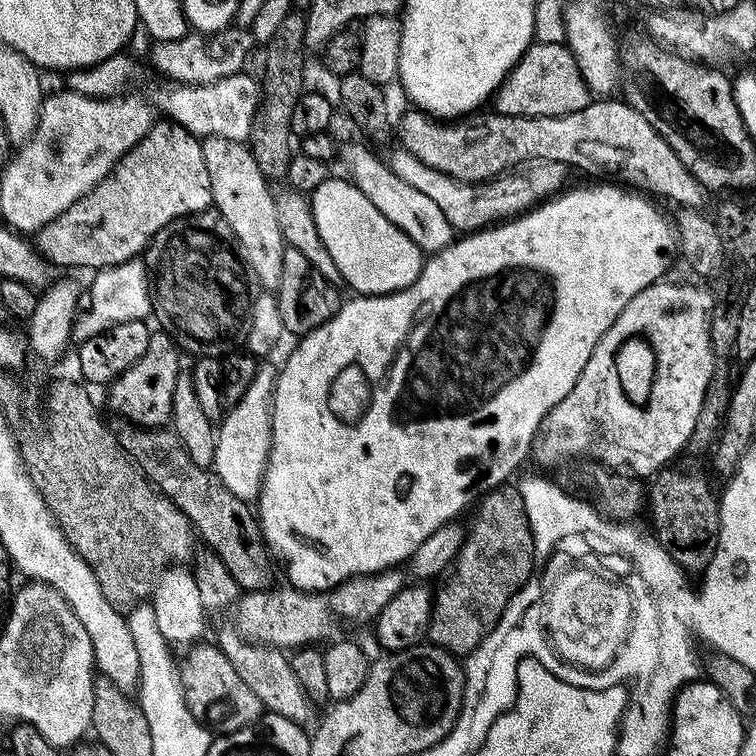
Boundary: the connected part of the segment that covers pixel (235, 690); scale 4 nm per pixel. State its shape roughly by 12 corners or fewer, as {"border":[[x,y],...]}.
{"border":[[197,642],[178,664],[194,718],[223,734],[262,715],[215,643]]}

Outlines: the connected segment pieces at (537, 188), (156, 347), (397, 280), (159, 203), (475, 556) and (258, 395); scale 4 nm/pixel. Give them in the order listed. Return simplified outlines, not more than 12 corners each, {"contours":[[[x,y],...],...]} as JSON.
{"contours":[[[386,156],[460,234],[515,218],[569,183],[567,164],[527,160],[482,184]],[[152,332],[146,354],[106,388],[137,428],[171,421],[182,349]],[[351,179],[310,194],[318,235],[362,296],[409,288],[425,253]],[[164,118],[34,234],[113,268],[212,207],[201,141]],[[519,487],[483,493],[427,635],[457,658],[536,566]],[[257,367],[223,413],[212,468],[230,494],[260,495],[278,368]]]}

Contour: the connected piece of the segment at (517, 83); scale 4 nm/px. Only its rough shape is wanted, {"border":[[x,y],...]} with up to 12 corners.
{"border":[[534,42],[494,97],[503,116],[554,118],[594,93],[567,43]]}

